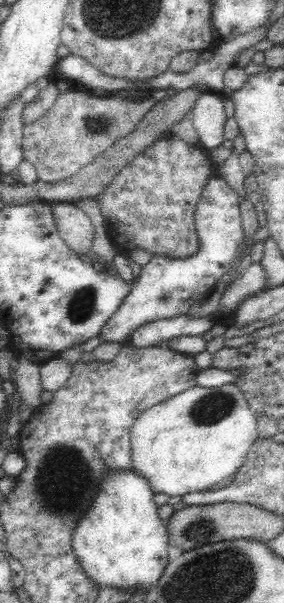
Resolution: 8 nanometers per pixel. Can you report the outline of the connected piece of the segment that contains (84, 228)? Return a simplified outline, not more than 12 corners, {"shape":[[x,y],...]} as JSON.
{"shape":[[54,202],[58,232],[77,255],[88,255],[95,227],[70,202]]}

